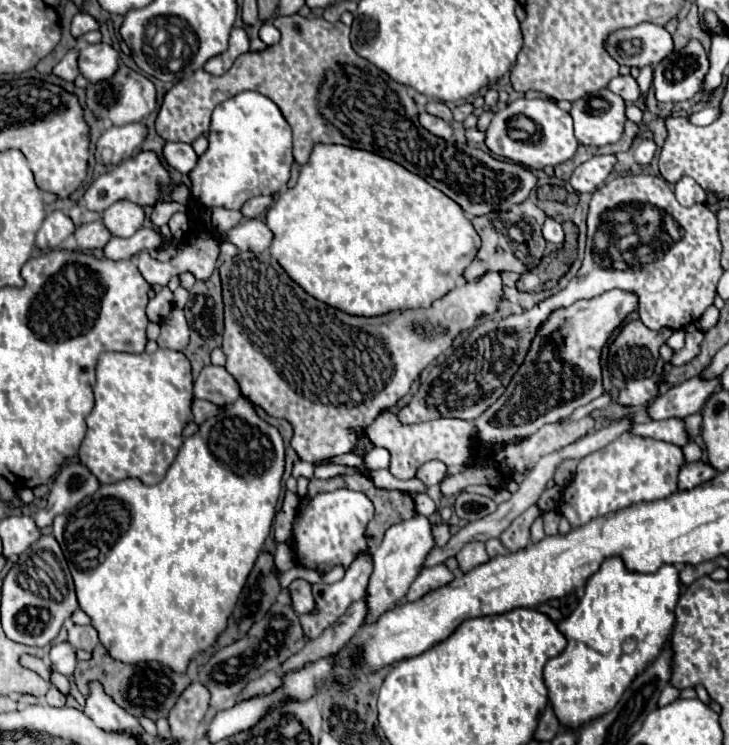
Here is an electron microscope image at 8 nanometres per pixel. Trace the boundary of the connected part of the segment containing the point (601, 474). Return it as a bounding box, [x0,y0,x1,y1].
[559,432,683,528]

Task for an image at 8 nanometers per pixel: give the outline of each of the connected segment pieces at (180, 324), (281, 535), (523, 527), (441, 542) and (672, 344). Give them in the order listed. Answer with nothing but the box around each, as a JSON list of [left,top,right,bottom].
[[157,308,189,352],[275,492,299,542],[501,506,541,552],[433,524,451,546],[665,329,685,352]]

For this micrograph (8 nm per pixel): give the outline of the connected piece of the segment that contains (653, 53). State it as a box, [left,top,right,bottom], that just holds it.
[605,24,673,66]

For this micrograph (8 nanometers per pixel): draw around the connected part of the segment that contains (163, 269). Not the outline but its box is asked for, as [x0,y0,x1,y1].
[137,252,177,286]

